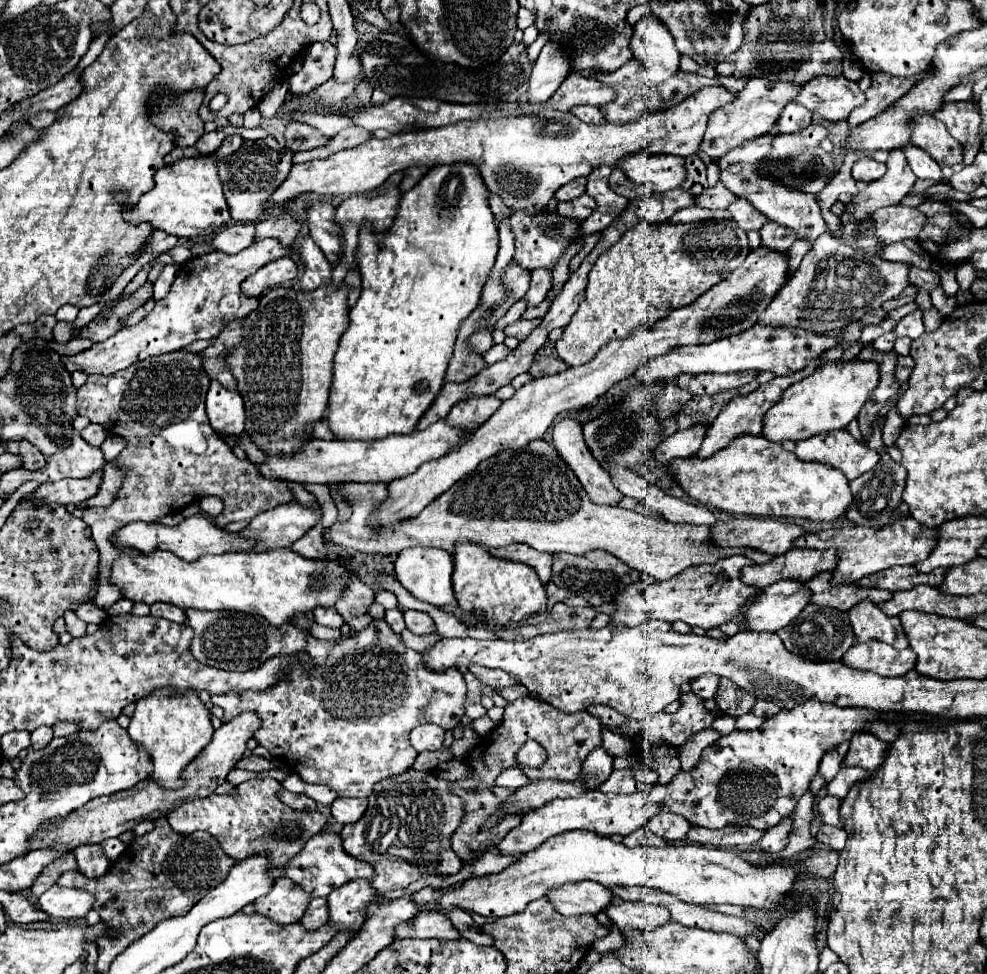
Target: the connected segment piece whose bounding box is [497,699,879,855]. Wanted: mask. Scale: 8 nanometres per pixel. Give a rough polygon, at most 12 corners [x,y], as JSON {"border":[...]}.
{"border":[[815,699],[703,749],[667,785],[527,813],[497,847],[629,835],[659,811],[771,829],[879,713]]}

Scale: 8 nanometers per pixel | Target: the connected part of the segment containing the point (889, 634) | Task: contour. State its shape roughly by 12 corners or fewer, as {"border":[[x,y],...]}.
{"border":[[873,601],[849,611],[859,641],[879,639],[907,649],[899,617],[879,611]]}

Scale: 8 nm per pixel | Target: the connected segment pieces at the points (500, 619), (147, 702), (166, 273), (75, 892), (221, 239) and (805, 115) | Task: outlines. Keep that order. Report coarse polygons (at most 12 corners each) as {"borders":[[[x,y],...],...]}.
{"borders":[[[457,543],[453,591],[491,629],[545,611],[535,569]],[[195,691],[137,701],[127,731],[167,789],[213,735]],[[165,265],[153,283],[153,299],[163,299],[169,293],[177,267]],[[53,885],[37,907],[55,919],[91,911],[87,891]],[[235,223],[211,239],[211,249],[235,255],[253,243],[255,225]],[[789,103],[777,121],[779,133],[805,129],[813,119],[801,103]]]}

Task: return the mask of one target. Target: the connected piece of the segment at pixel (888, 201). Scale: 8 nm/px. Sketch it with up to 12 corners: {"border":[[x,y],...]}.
{"border":[[901,149],[889,151],[887,173],[871,181],[839,217],[839,243],[869,255],[871,213],[899,205],[917,181]]}

